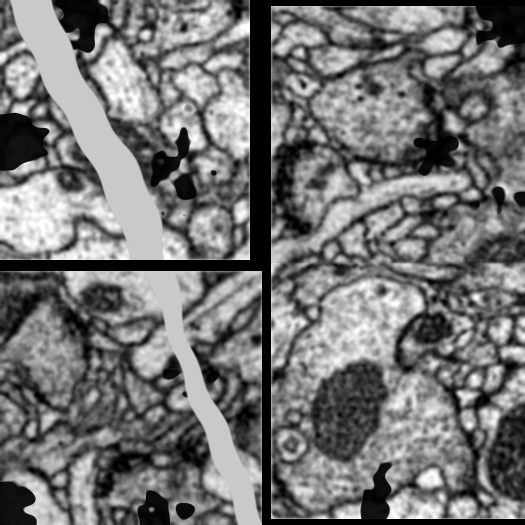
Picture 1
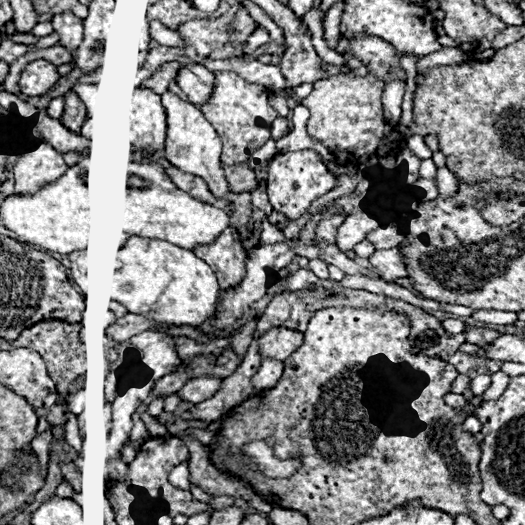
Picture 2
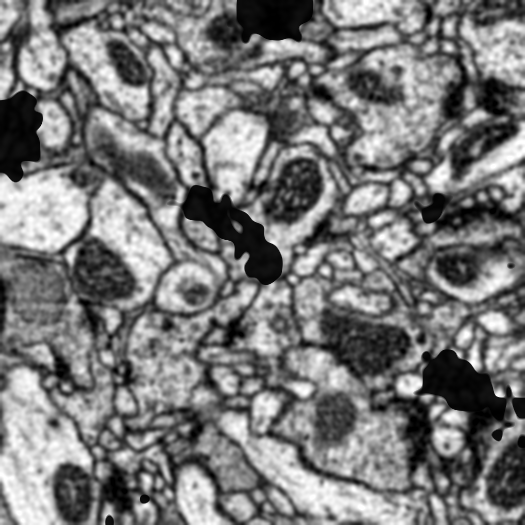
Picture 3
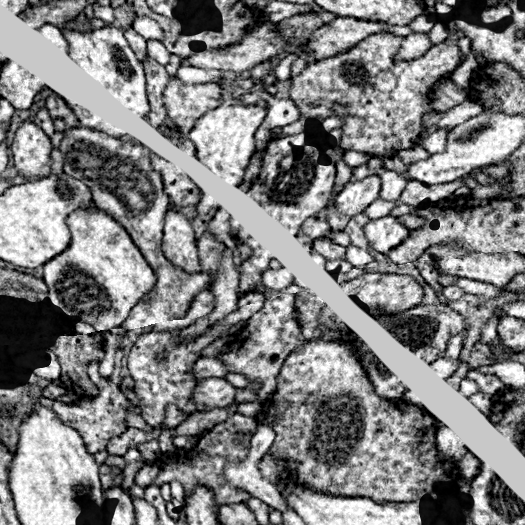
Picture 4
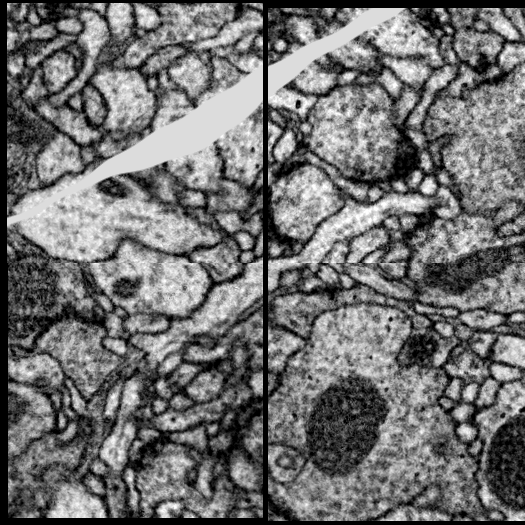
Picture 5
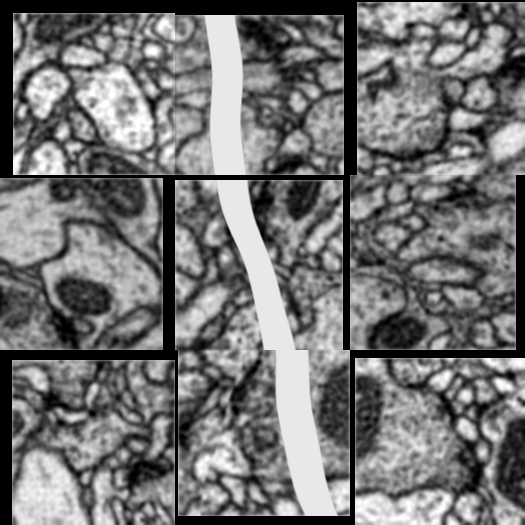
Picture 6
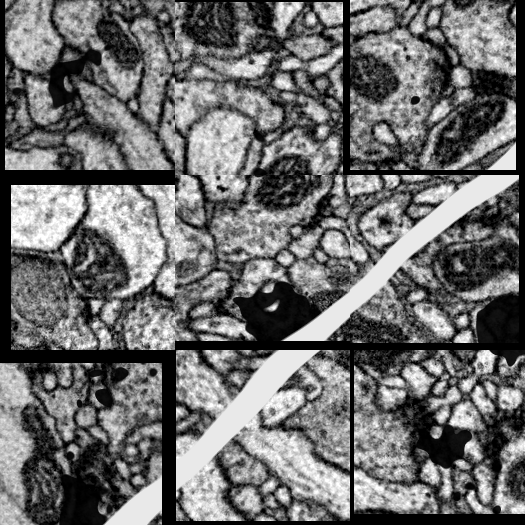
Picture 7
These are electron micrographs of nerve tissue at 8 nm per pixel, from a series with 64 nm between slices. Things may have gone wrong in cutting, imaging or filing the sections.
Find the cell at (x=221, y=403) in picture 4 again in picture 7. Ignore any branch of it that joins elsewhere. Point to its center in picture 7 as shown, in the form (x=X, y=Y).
(x=217, y=354)

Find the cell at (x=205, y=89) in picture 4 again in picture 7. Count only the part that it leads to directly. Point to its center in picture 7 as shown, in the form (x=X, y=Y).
(x=182, y=100)

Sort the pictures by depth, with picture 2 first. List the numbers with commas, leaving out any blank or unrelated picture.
2, 5, 1, 6, 4, 3, 7

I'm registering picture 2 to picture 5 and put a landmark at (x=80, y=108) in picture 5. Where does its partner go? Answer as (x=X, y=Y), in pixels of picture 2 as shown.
(x=57, y=111)

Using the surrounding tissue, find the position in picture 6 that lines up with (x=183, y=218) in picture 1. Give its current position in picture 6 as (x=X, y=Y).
(x=149, y=242)

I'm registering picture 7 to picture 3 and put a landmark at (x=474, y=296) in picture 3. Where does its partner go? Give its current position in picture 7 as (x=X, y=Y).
(x=474, y=297)

